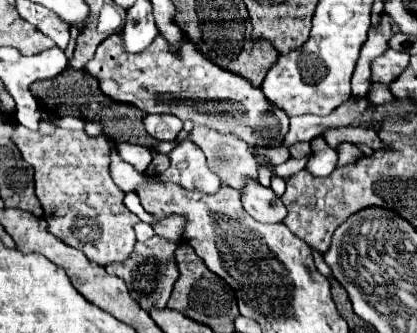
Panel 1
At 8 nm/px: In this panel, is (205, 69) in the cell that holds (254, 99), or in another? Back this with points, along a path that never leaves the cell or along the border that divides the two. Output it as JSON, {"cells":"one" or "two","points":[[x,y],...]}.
{"cells":"one","points":[[254,98]]}

